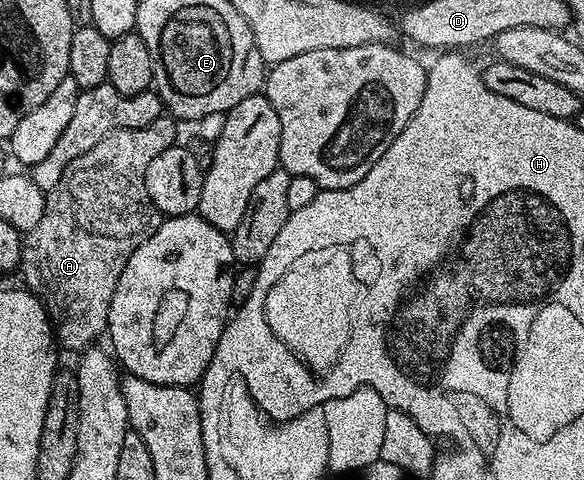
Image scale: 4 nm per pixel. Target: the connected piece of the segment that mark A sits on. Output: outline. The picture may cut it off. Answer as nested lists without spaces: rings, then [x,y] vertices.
[[[164,114],[153,122],[149,122],[149,126],[116,128],[113,134],[101,138],[101,142],[97,142],[97,146],[93,146],[93,150],[81,154],[81,158],[77,158],[77,162],[69,162],[69,170],[65,170],[65,174],[61,174],[61,182],[57,182],[57,186],[53,186],[53,190],[46,193],[44,214],[41,216],[40,222],[22,237],[21,273],[23,272],[24,280],[22,283],[27,291],[43,303],[60,349],[68,348],[69,351],[75,352],[74,354],[82,353],[98,341],[95,339],[99,335],[102,337],[106,333],[109,322],[109,306],[113,302],[113,290],[117,290],[117,278],[121,278],[121,270],[125,270],[125,262],[129,262],[129,254],[133,254],[133,250],[137,250],[137,246],[141,246],[141,242],[145,242],[145,238],[152,236],[159,228],[161,213],[155,209],[145,190],[145,170],[149,170],[149,162],[153,162],[153,158],[157,158],[157,154],[161,154],[161,150],[169,150],[176,143],[174,123],[176,124],[176,121],[170,115]]]

